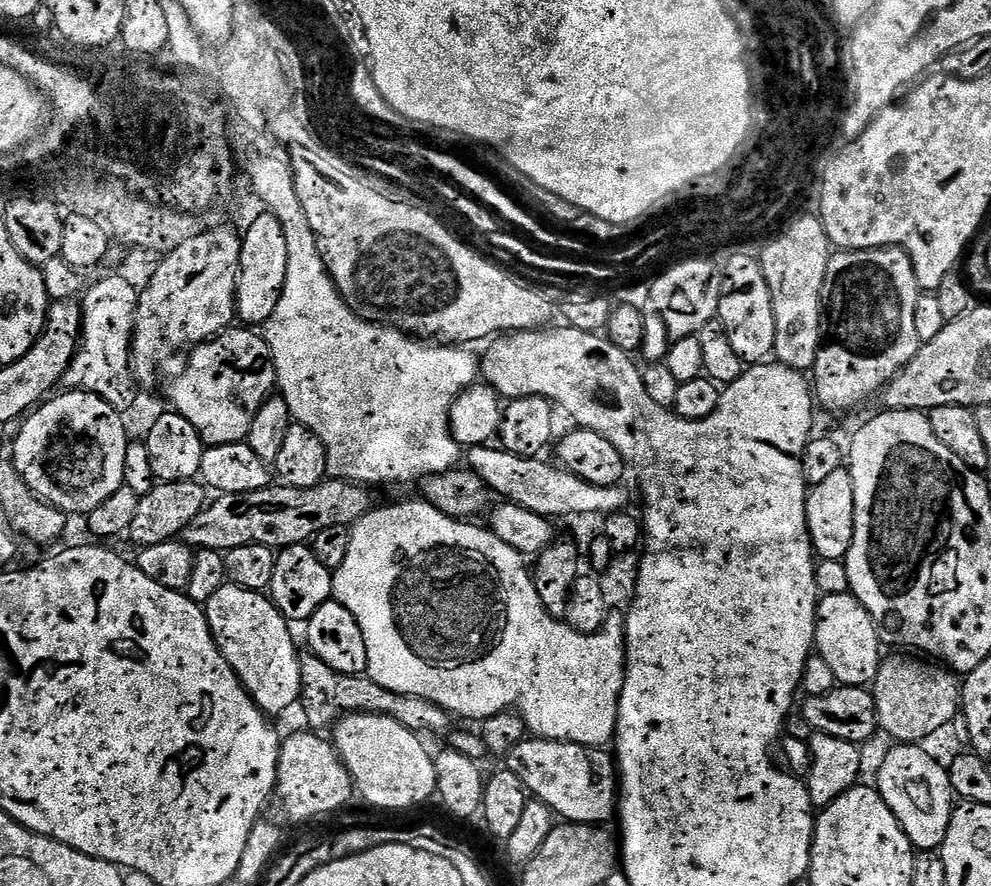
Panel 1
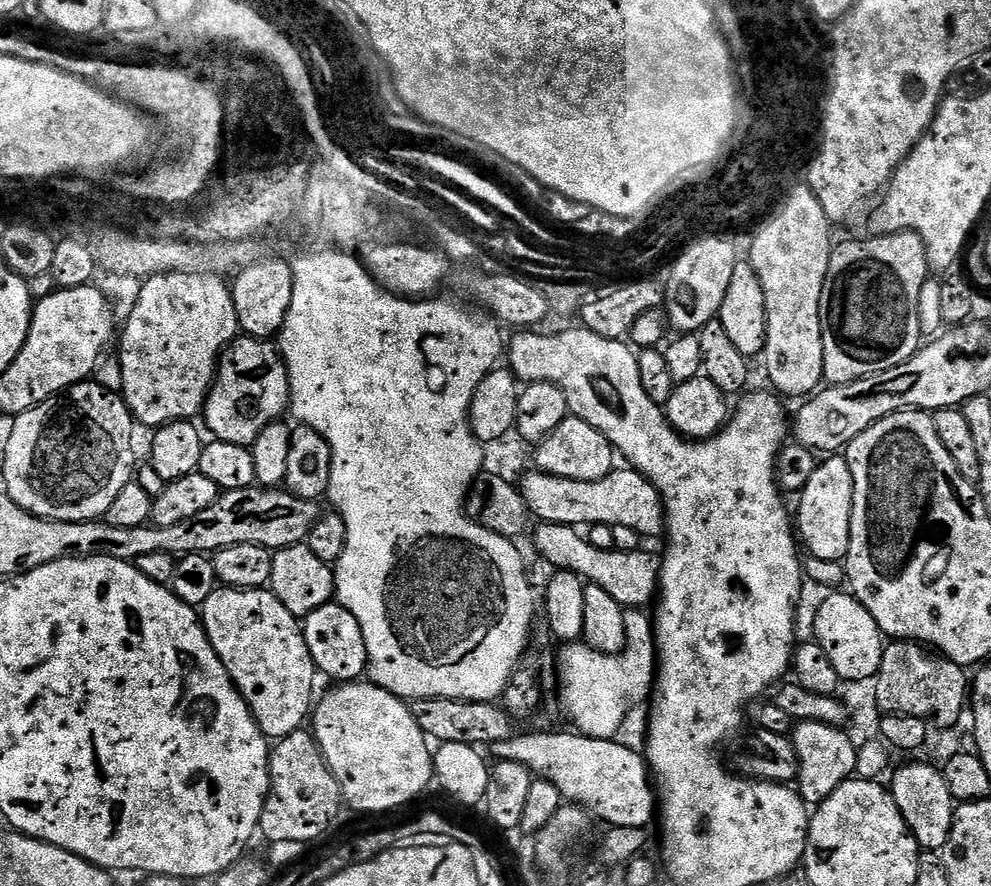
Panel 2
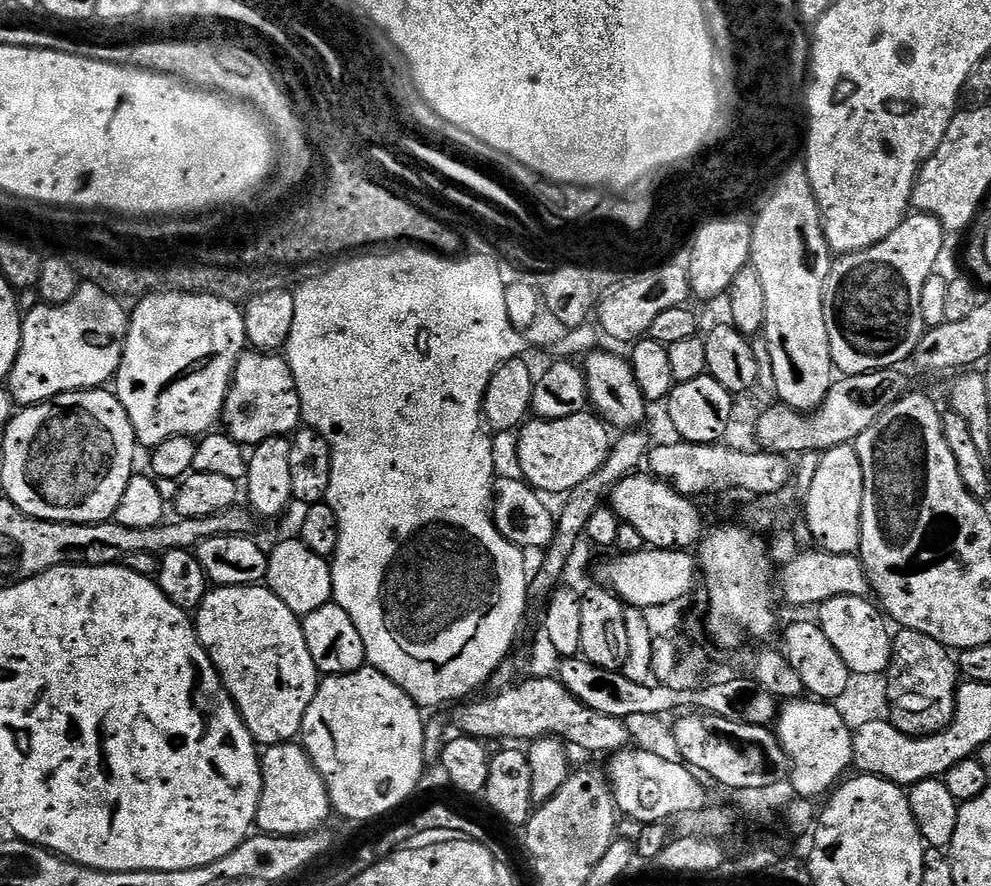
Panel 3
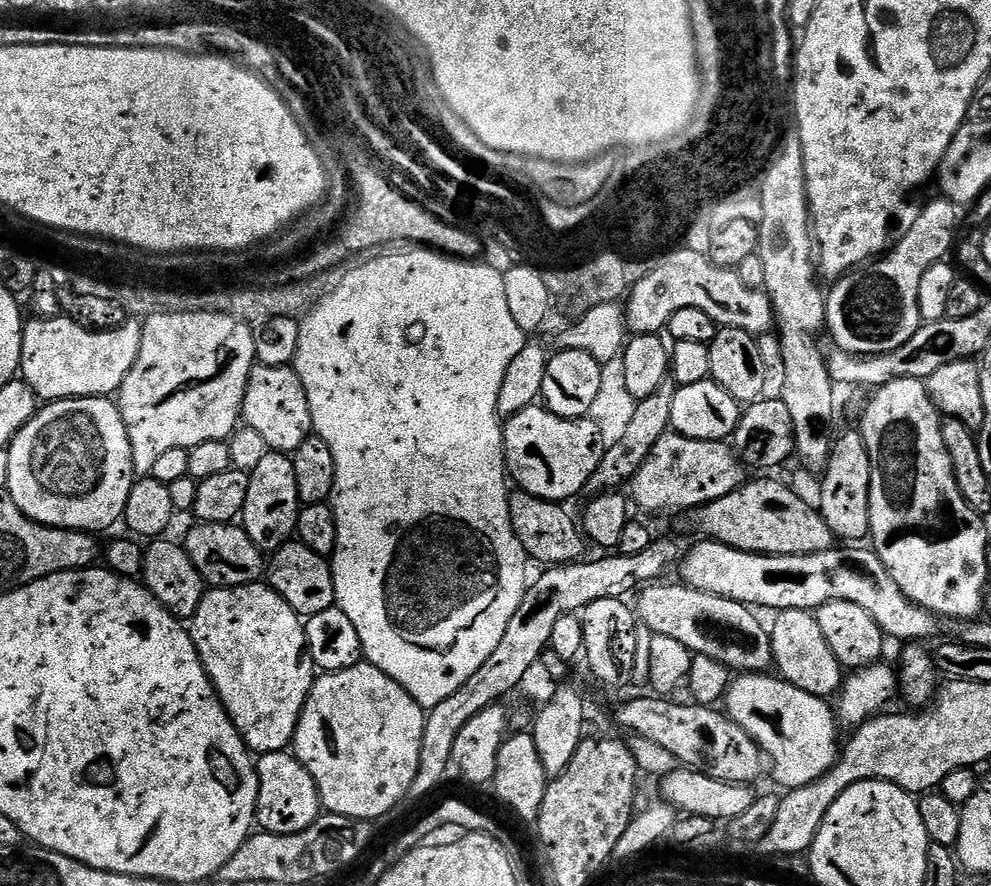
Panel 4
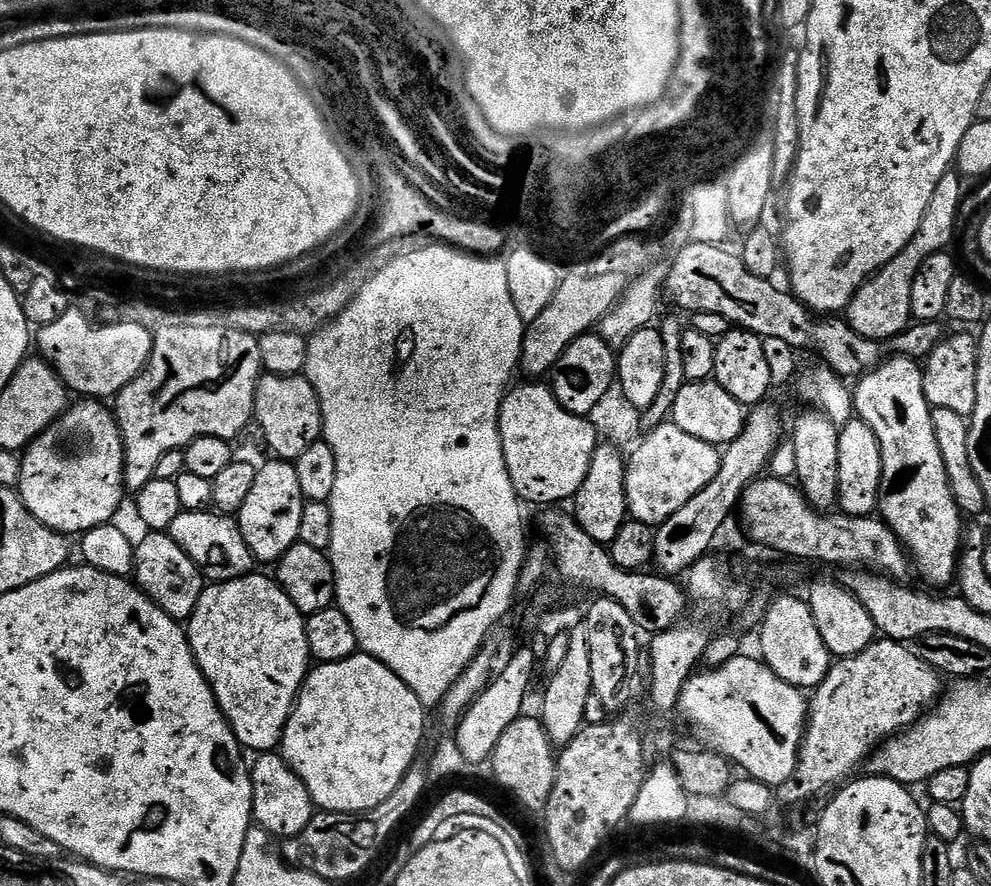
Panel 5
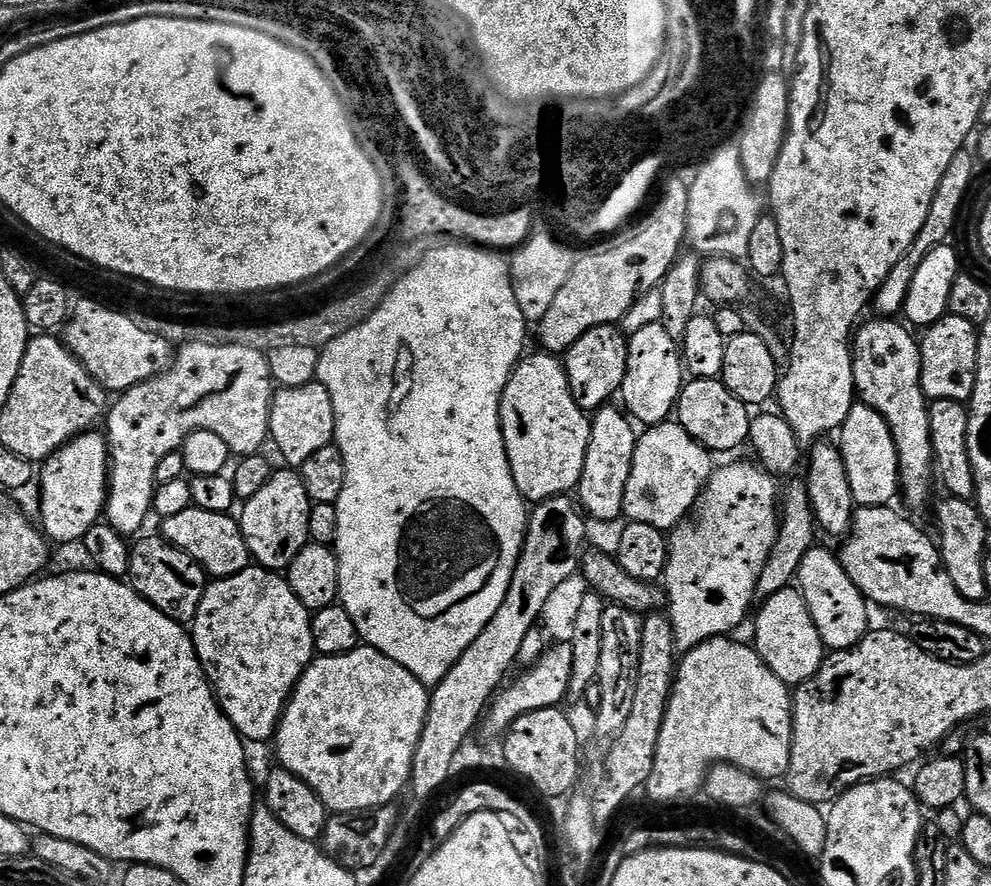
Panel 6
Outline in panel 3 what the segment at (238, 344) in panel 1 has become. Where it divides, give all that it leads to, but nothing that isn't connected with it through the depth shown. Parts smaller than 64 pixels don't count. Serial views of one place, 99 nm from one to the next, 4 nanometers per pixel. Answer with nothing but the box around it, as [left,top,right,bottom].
[222,350,301,446]

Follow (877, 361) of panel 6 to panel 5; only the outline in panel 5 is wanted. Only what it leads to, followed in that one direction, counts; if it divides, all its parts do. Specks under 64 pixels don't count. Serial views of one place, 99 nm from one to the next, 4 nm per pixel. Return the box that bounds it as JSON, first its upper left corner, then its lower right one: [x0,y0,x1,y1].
[852,356,966,585]

